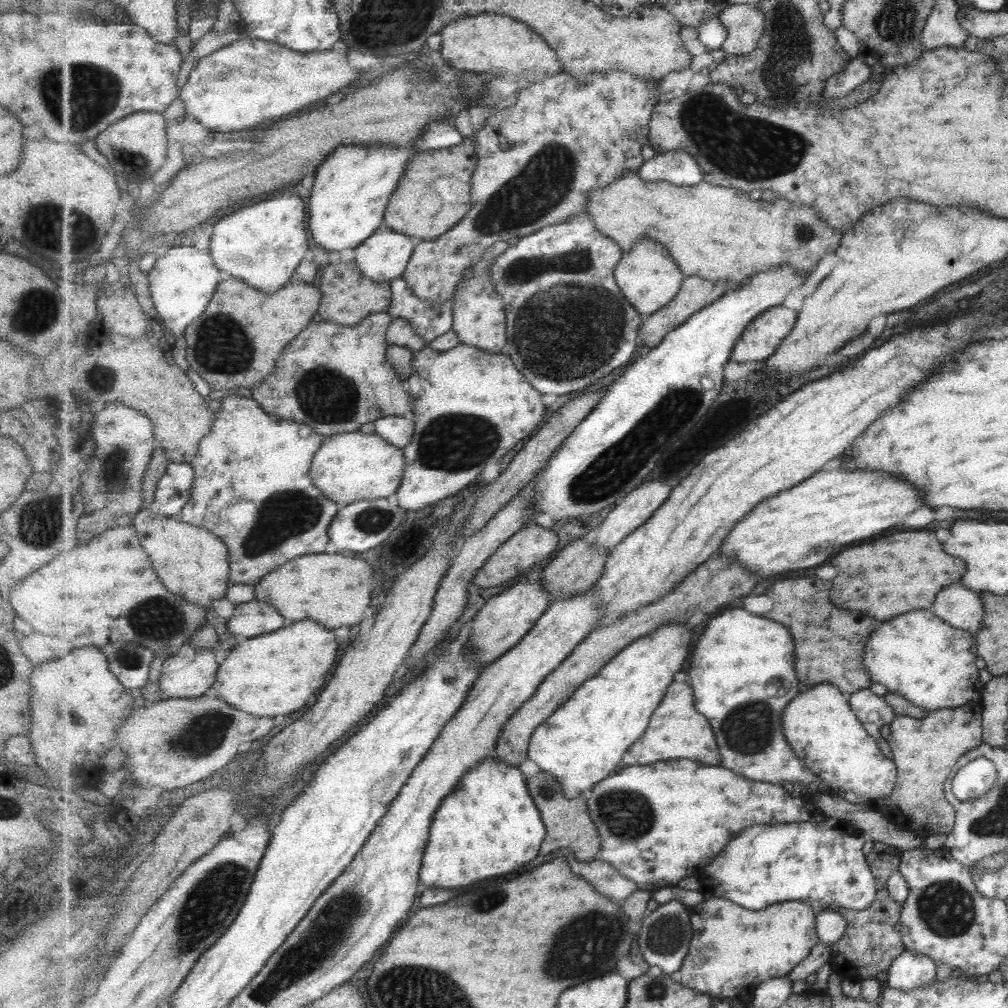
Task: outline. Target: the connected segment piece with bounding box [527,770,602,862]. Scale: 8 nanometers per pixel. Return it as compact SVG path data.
M540 770L528 779L529 792L531 792L536 805L541 811L548 833L541 847L541 855L551 854L560 848L569 847L574 850L576 857L583 862L591 862L599 858L602 848L602 836L589 812L587 795L577 798L567 798L559 779L549 772Z

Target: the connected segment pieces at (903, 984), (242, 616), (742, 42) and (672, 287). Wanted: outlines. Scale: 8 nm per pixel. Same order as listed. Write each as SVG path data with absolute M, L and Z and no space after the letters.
M904 950L887 970L888 986L899 991L925 989L935 981L936 963L931 958Z
M257 598L251 602L238 604L228 619L229 630L238 639L258 637L267 633L275 633L287 626L287 619L265 601Z
M728 5L720 14L721 22L727 28L727 42L723 51L739 56L750 55L759 46L765 34L765 13L756 5Z
M645 236L631 252L624 253L624 257L616 268L616 279L623 294L636 307L639 315L649 317L675 300L686 276L668 247Z

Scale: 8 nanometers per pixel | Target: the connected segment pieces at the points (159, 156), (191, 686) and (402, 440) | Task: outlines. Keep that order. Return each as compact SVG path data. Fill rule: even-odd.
M141 111L130 114L115 122L105 134L97 138L97 146L101 154L111 162L111 166L121 174L125 181L140 183L145 177L159 172L167 162L169 139L168 124L164 113L155 111ZM111 154L119 158L111 158Z
M185 645L175 655L167 657L163 662L162 674L159 678L161 688L168 698L202 697L213 687L218 677L220 664L215 660L215 654L209 648L191 647Z
M381 417L374 424L375 432L392 445L404 449L413 442L416 421L412 417Z

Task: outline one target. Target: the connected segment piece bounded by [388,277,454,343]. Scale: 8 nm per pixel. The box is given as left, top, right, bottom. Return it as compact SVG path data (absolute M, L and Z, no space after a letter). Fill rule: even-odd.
M404 277L392 284L392 303L388 314L395 320L409 320L428 343L452 330L454 325L454 298L447 302L425 302L409 288Z

